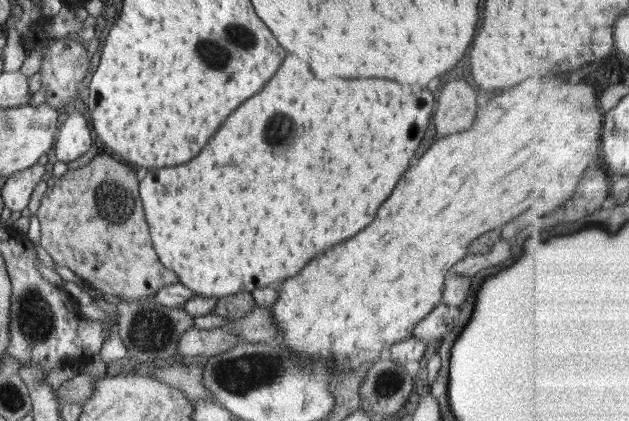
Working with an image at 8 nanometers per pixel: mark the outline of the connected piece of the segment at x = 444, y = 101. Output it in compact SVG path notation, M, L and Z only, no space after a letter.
M454 80L446 84L434 112L438 134L448 136L468 130L477 116L476 106L476 90L468 82Z

